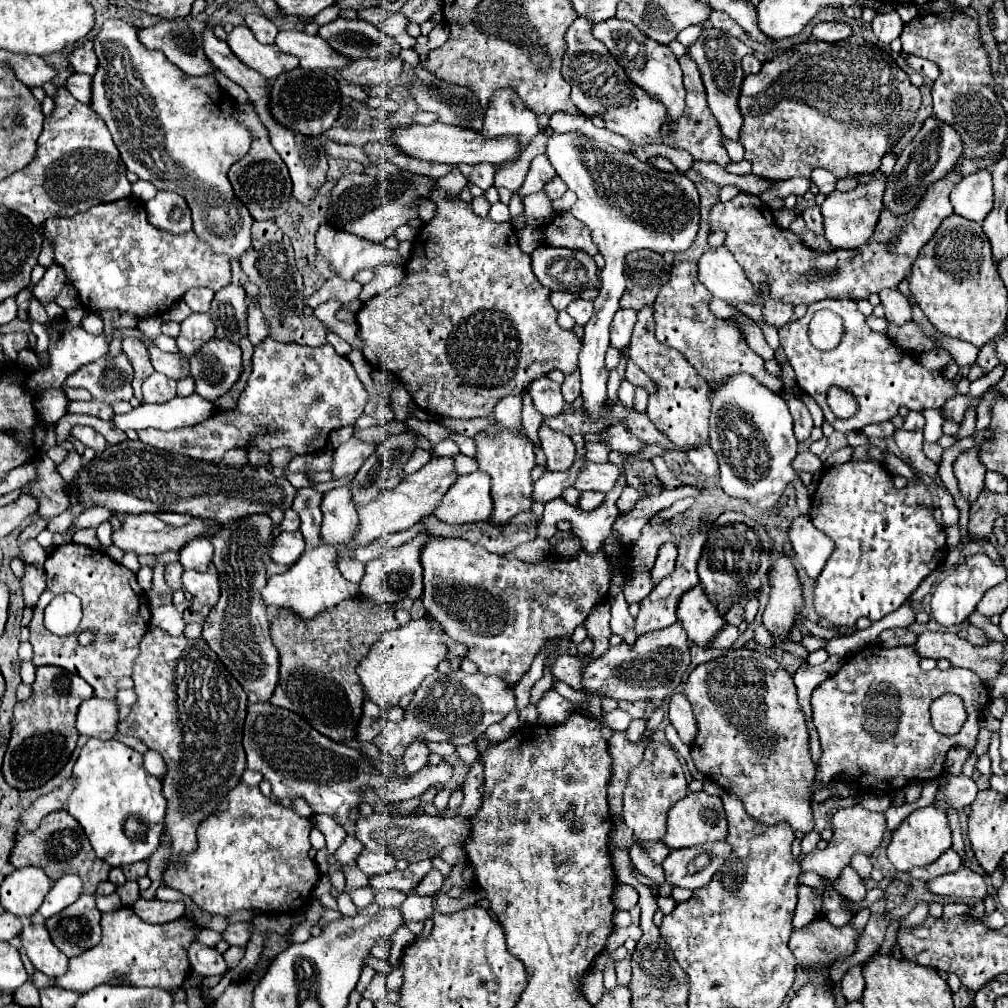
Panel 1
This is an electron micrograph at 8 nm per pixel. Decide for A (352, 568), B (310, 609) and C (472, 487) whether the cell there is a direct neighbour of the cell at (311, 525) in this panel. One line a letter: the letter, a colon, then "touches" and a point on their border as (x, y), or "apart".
A: apart
B: touches (314, 547)
C: apart

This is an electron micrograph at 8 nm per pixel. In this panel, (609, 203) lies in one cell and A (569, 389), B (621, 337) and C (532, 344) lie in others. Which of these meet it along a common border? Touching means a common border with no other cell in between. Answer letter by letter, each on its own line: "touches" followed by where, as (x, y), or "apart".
A: touches (580, 382)
B: touches (609, 326)
C: touches (578, 354)

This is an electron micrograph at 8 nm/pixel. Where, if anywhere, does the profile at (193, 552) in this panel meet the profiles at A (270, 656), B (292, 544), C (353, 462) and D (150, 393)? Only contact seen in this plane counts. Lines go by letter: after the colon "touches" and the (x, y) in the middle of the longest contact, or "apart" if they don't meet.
A: touches (213, 549)
B: apart
C: apart
D: apart

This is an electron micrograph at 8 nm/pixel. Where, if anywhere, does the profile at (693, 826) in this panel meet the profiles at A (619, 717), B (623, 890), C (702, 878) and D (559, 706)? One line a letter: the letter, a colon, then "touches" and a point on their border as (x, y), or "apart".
A: apart
B: apart
C: touches (698, 845)
D: apart

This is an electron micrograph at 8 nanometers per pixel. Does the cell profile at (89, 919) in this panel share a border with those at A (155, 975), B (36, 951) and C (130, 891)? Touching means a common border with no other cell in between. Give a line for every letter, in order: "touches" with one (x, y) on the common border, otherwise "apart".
A: touches (93, 945)
B: touches (53, 943)
C: apart

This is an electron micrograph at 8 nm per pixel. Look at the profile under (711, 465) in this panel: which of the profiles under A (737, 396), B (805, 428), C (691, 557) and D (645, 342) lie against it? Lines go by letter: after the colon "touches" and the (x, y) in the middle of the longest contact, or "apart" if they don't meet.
A: touches (715, 457)
B: apart
C: apart
D: touches (697, 447)

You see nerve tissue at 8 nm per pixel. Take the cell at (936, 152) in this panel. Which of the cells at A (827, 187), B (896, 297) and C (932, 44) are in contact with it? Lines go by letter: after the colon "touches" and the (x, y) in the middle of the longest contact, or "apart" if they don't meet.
A: apart
B: apart
C: touches (954, 129)

